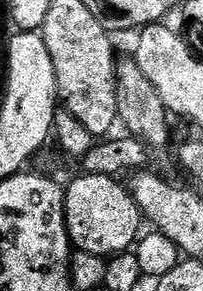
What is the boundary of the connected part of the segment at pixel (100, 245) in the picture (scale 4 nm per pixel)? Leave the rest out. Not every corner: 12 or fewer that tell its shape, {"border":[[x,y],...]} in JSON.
{"border":[[109,175],[66,184],[75,251],[114,257],[136,246],[145,220]]}

